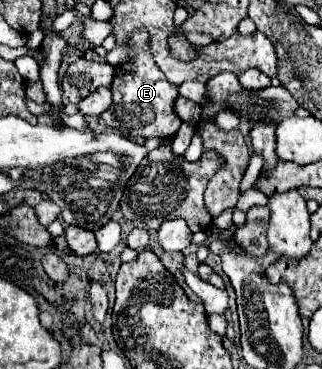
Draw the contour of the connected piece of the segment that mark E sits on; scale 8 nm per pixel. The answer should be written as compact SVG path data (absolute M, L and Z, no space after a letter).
M138 32L138 36L130 40L130 46L134 48L134 54L126 64L116 66L112 82L114 104L106 112L102 112L102 120L118 136L124 138L172 138L182 126L182 120L174 112L178 86L170 84L166 76L162 76L162 70L154 64L154 58L150 56L148 40L146 36L142 36L142 32Z

